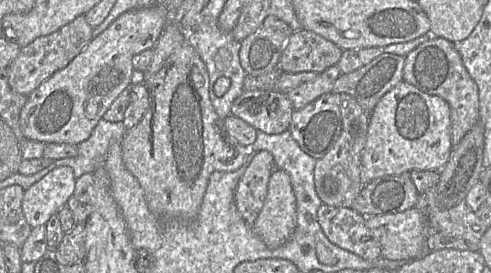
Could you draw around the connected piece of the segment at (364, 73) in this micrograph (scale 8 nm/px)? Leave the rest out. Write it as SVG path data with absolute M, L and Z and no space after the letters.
M383 53L367 65L349 74L341 74L332 92L350 95L371 113L380 99L403 80L404 64L404 56Z

